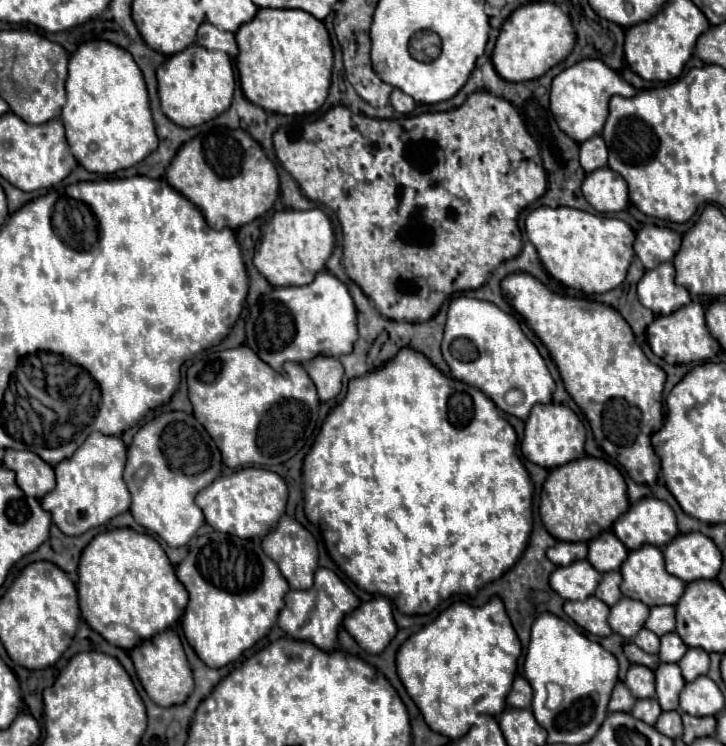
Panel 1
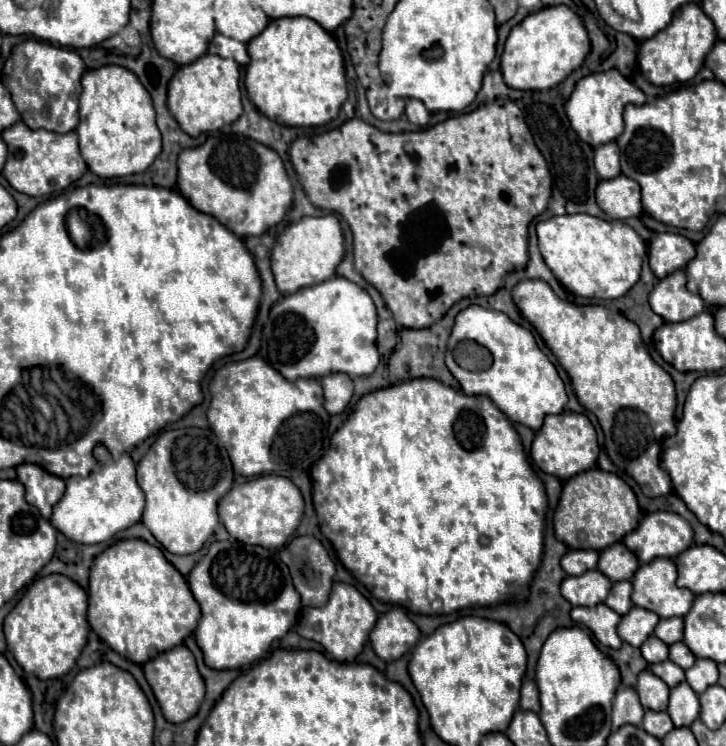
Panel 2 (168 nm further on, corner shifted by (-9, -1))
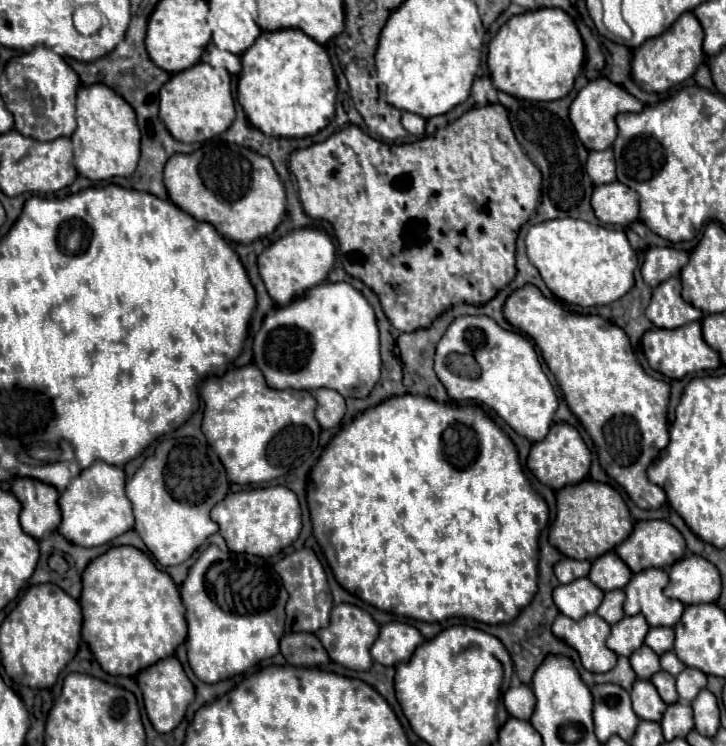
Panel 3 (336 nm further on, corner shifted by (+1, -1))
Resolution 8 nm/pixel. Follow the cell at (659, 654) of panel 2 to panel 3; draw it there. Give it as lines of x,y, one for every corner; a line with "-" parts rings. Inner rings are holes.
645,644
641,648
637,648
637,652
633,652
633,656
629,656
629,660
631,660
631,666
633,666
637,678
643,678
643,680
649,680
655,672
661,670
659,656

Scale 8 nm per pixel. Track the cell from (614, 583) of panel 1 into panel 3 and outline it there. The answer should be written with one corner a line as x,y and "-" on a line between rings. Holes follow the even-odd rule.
623,590
605,592
605,598
601,602
601,608
597,608
597,614
603,620
607,620
609,624
615,624
617,620
621,620
625,616
625,612
623,612
623,600
625,600
625,592

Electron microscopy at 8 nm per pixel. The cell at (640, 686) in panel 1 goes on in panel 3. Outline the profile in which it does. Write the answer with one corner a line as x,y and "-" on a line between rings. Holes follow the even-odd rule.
635,680
631,690
631,702
633,702
633,710
641,720
659,722
667,708
667,704
661,700
659,692
649,680

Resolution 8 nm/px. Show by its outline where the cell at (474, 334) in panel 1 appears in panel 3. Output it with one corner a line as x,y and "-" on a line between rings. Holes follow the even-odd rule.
459,316
449,324
437,344
435,374
439,376
441,384
447,388
453,400
475,400
493,408
517,434
525,436
531,442
539,442
547,436
549,426
553,422
553,414
557,410
557,396
537,360
533,344
519,332
503,330
489,316

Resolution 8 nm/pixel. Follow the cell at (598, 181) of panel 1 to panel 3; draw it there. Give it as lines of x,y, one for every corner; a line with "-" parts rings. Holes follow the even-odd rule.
621,182
595,186
591,206
603,224
629,226
639,218
639,196

